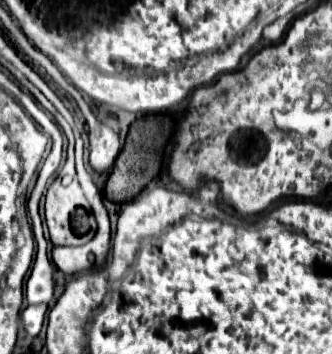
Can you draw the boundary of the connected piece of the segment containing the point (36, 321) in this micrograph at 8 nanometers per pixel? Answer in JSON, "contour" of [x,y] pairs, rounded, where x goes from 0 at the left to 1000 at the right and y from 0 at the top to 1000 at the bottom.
{"contour":[[[108,859],[108,864],[78,864],[78,876],[66,881],[66,915],[72,915],[72,932],[90,944],[90,949],[114,949],[120,927],[127,927],[127,910],[133,910],[133,887],[139,887],[139,859]]]}

